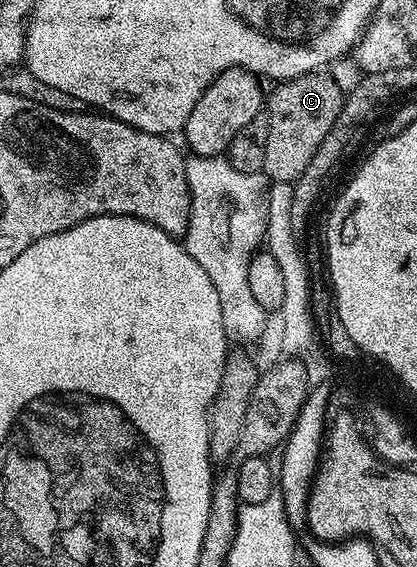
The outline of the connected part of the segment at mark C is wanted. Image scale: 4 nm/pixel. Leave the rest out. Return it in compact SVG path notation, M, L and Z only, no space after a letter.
M321 70L296 76L294 80L278 83L274 88L277 89L267 96L269 129L267 130L267 158L263 171L270 181L278 184L293 184L305 173L311 158L315 158L315 150L319 150L323 138L327 138L332 128L338 127L337 119L341 107L345 104L346 93L342 92L341 87L333 81L332 75Z

